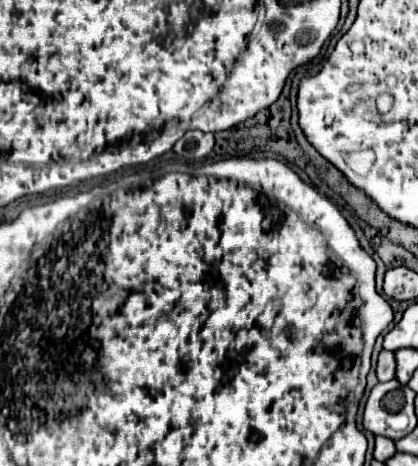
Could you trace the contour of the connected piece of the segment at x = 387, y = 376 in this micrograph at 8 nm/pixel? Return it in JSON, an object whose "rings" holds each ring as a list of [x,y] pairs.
{"rings":[[[382,350],[378,356],[378,366],[376,366],[376,376],[378,382],[388,382],[394,380],[394,370],[396,370],[396,362],[394,362],[394,352]]]}

